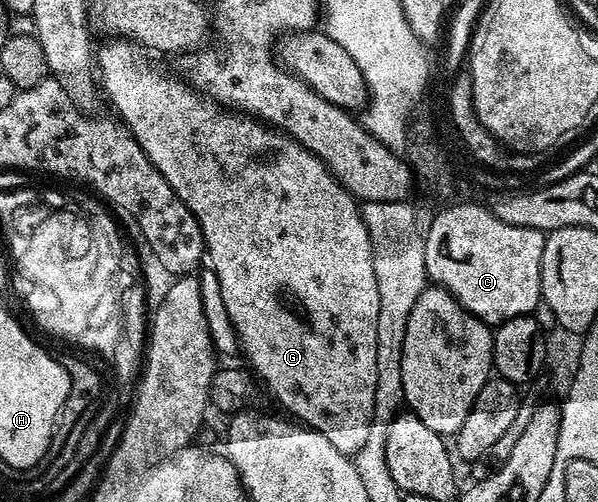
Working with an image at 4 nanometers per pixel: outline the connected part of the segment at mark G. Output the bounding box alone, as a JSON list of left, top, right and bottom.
[99,63,379,457]

